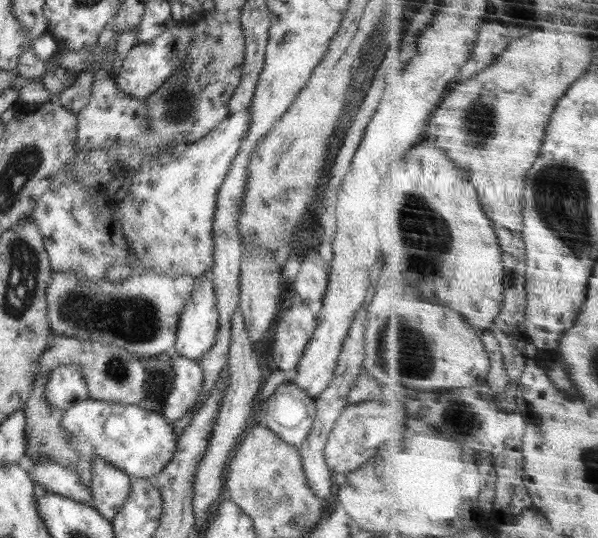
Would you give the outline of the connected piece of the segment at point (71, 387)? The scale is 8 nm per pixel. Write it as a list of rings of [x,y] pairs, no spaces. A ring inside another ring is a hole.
[[[74,365],[56,367],[50,373],[48,382],[45,384],[45,395],[51,408],[58,410],[66,410],[75,402],[90,397],[85,378]]]

